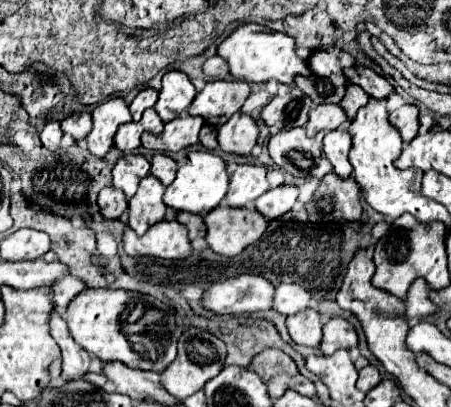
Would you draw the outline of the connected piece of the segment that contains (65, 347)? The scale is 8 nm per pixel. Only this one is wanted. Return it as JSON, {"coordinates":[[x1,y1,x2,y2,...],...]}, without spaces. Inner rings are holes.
{"coordinates":[[56,310,52,312,50,328,52,328,52,338,56,338,56,342,62,350,62,380,70,382,70,380,76,380,76,378,82,378,84,374,88,374,90,372,88,370,90,354,72,340,66,322,62,320,62,316]]}

